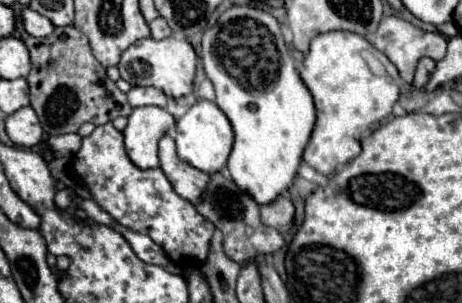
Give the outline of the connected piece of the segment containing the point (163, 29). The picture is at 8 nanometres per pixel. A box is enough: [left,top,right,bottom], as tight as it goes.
[149,17,171,39]

